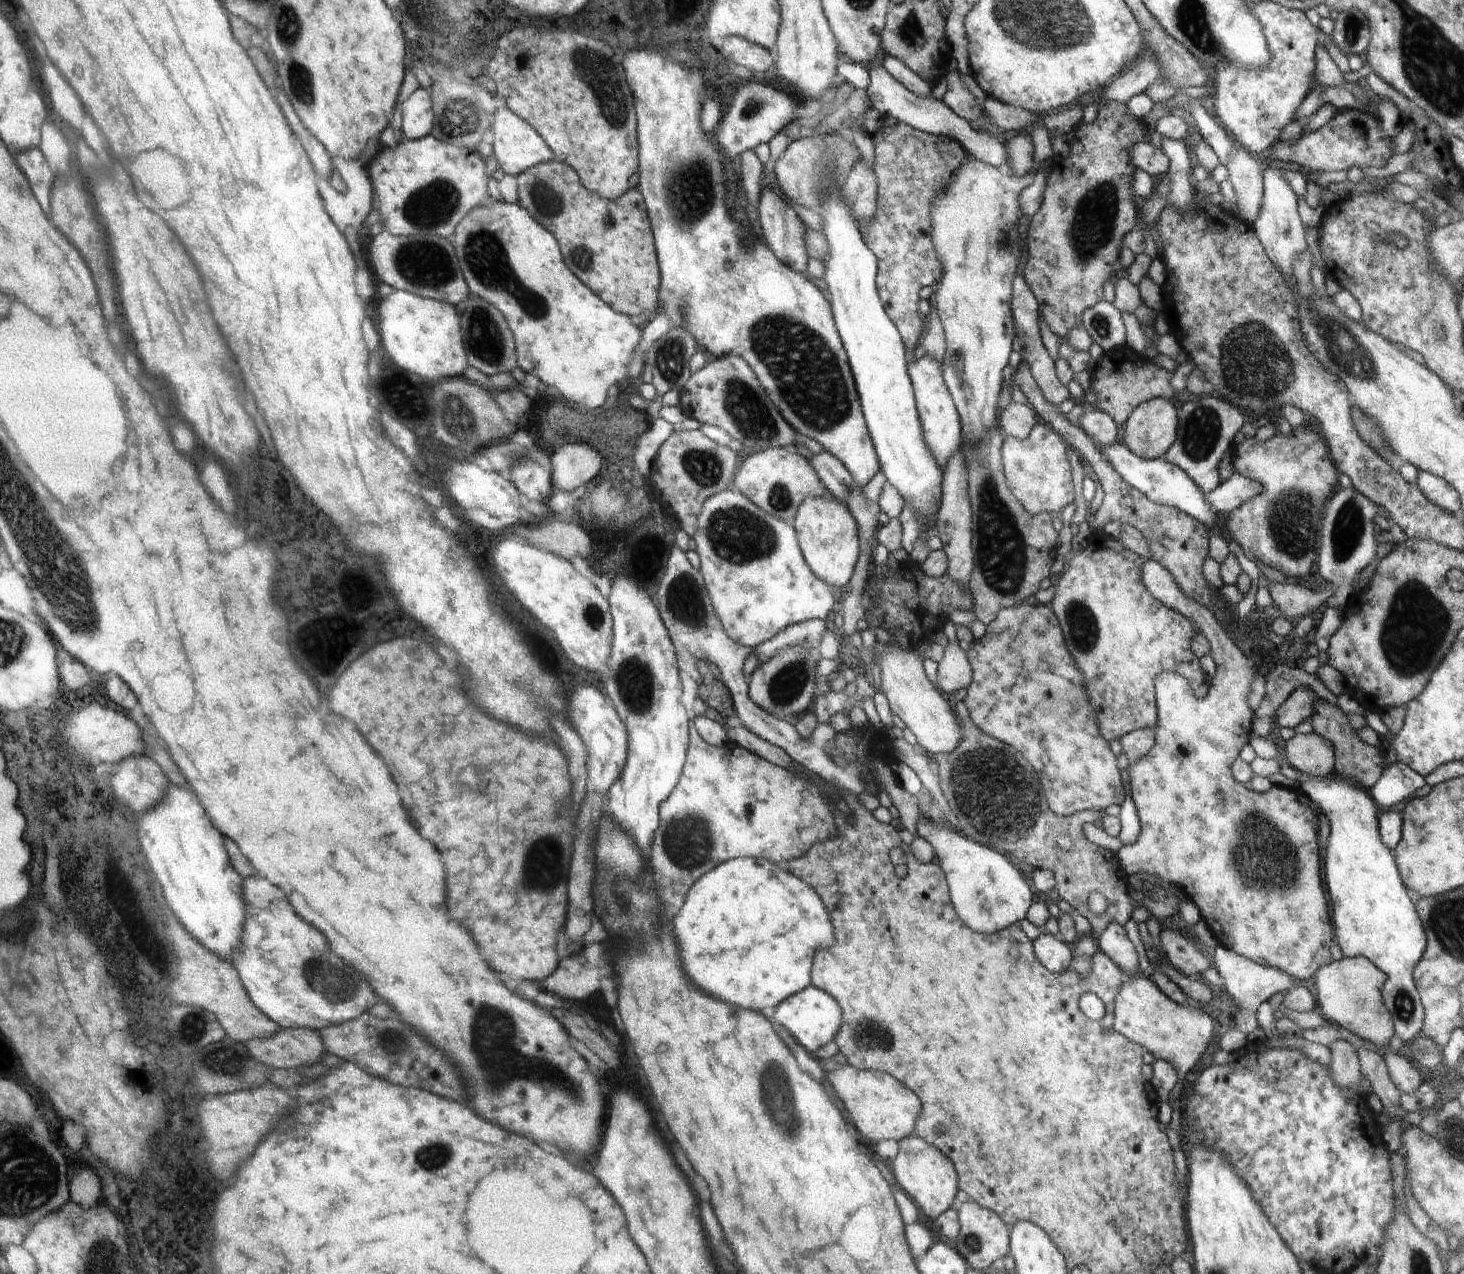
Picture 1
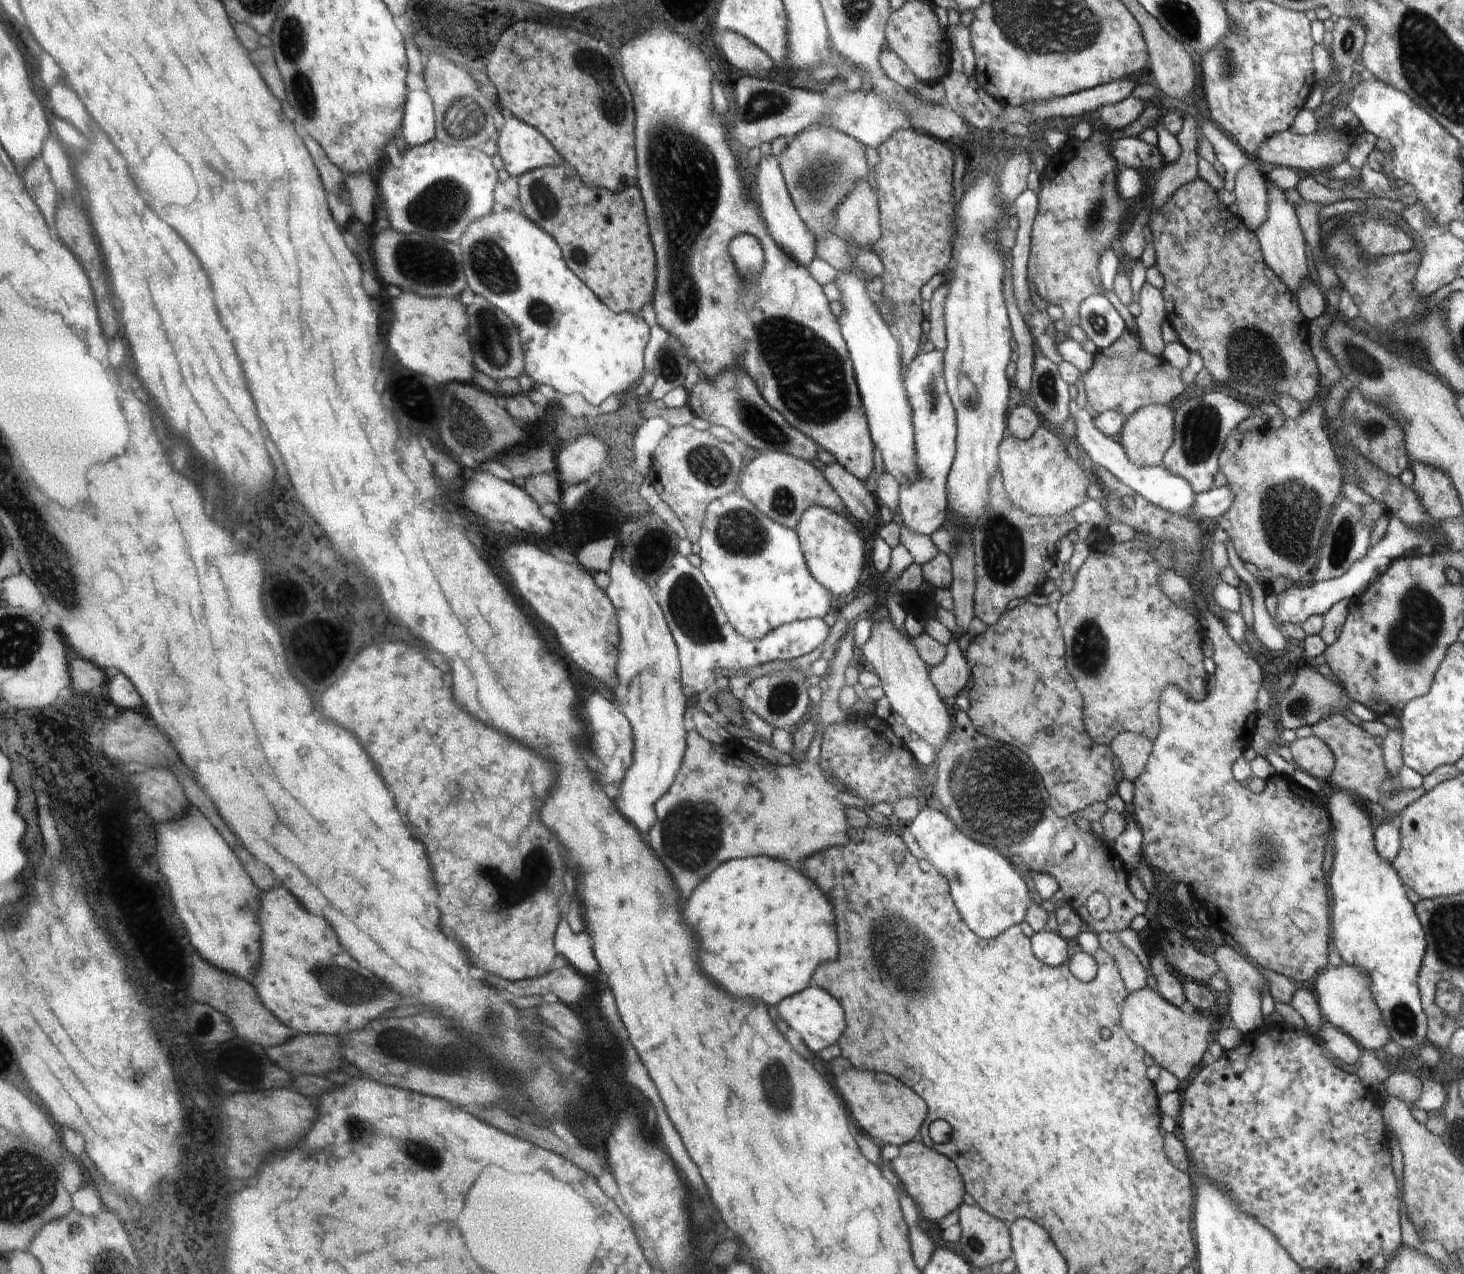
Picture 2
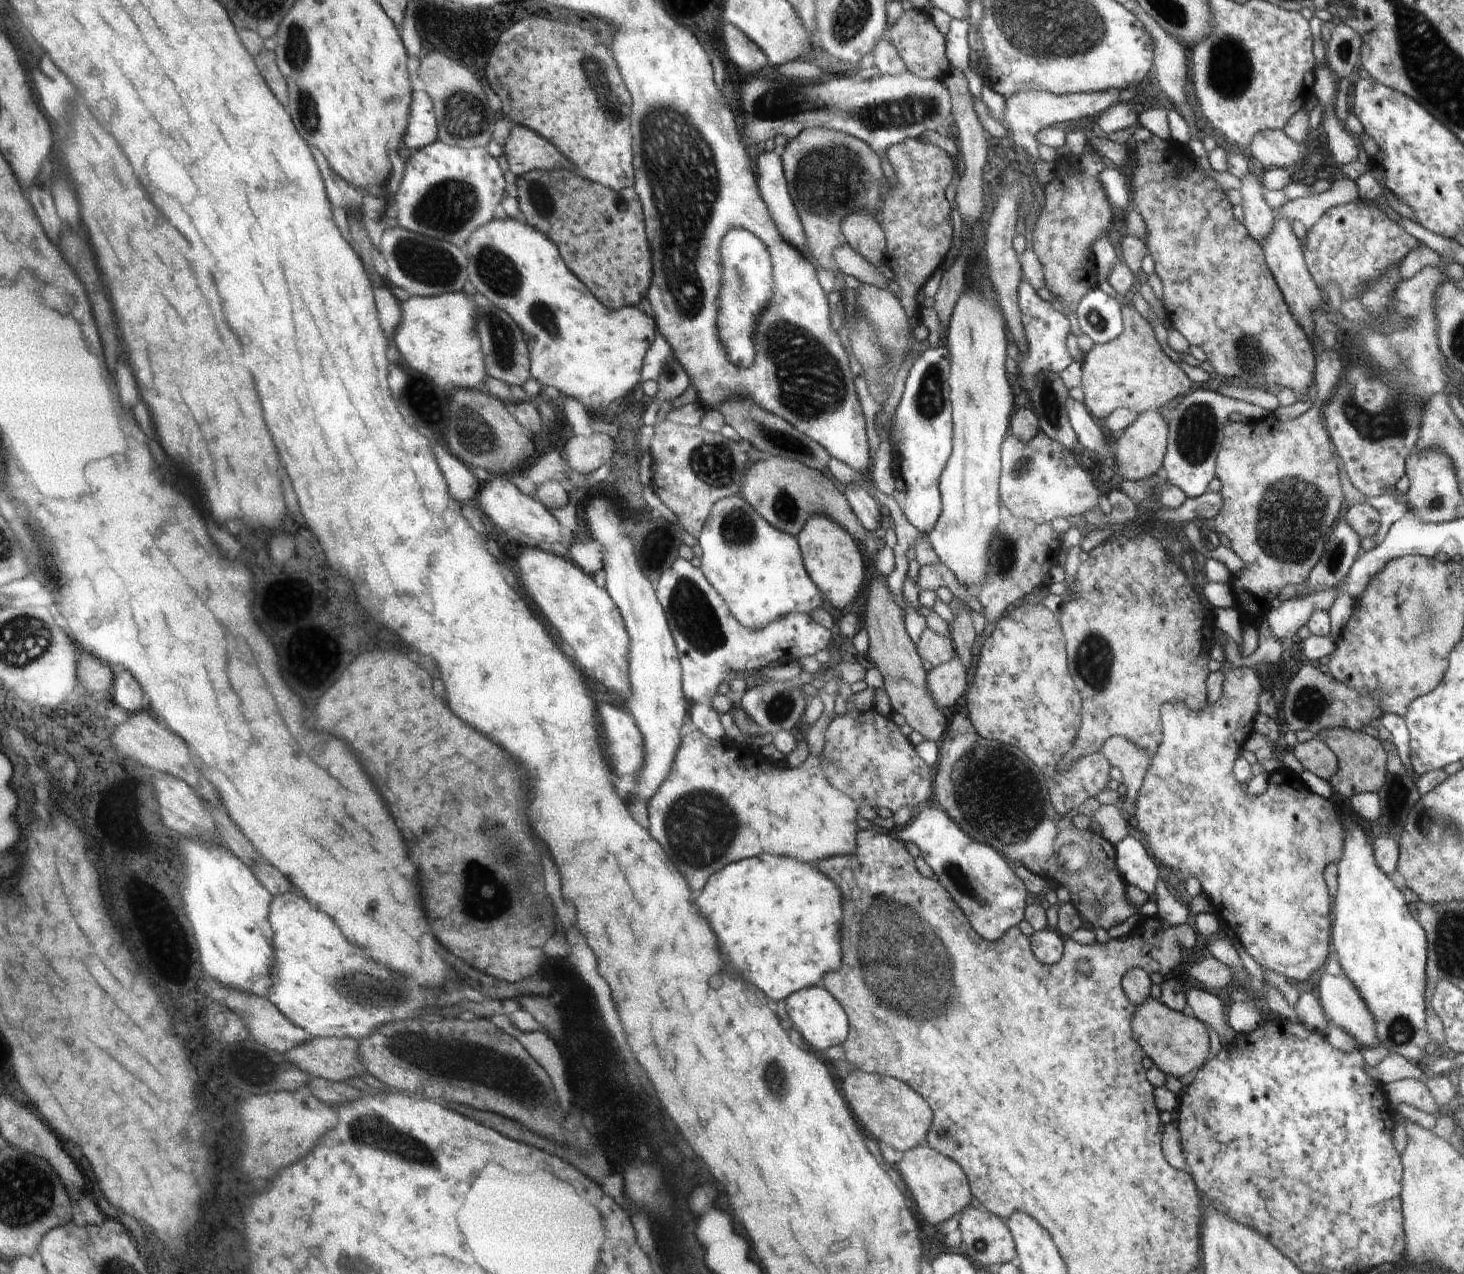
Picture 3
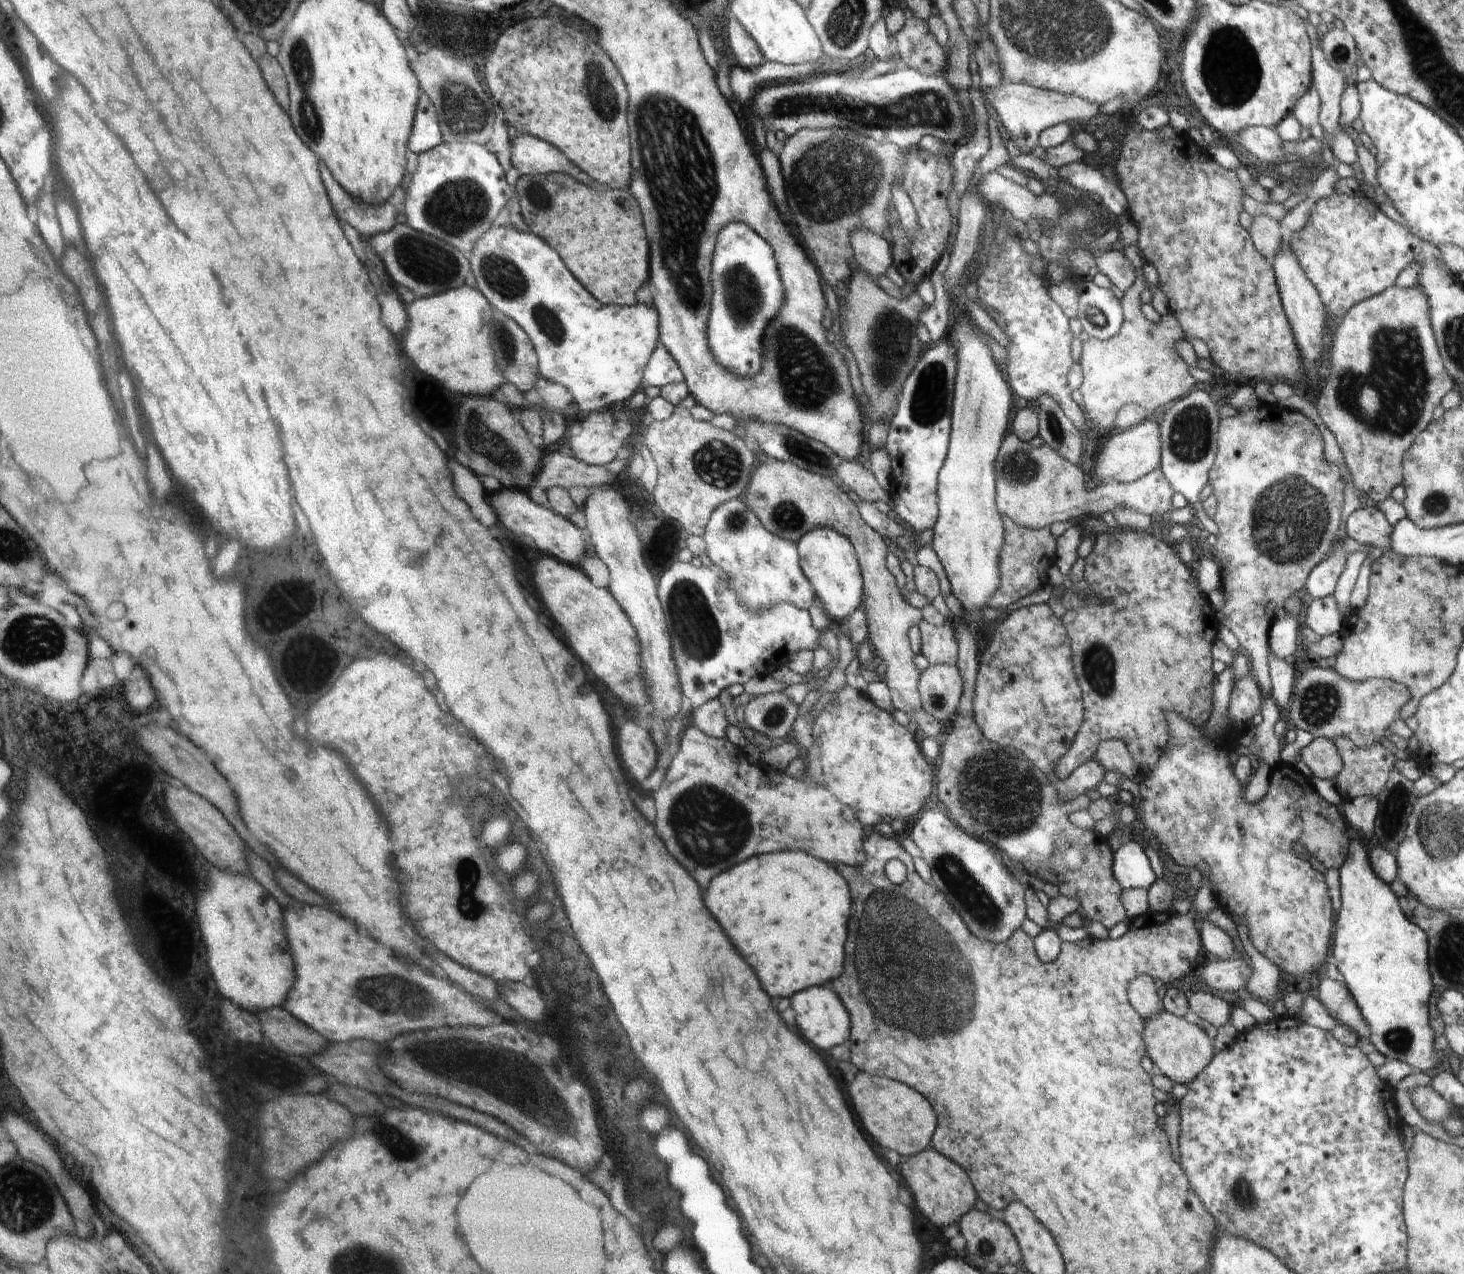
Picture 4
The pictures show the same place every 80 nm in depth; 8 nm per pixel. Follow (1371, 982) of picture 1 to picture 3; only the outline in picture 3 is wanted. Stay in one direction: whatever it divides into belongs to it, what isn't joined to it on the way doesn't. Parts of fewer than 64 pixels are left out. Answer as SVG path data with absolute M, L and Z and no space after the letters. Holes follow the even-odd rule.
M1321 972L1318 984L1318 996L1329 1024L1338 1025L1346 1032L1349 1032L1360 1049L1366 1047L1372 1048L1378 1045L1372 1013L1368 1010L1362 997L1358 996L1356 987L1351 984L1346 974L1341 972L1340 974L1336 974L1336 976L1332 976L1327 972Z

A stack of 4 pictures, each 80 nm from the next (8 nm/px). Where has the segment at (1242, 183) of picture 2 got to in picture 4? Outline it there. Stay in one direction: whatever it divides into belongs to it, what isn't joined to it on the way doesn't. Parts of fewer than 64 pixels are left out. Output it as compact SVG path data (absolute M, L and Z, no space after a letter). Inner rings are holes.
M1260 215L1253 217L1248 231L1254 246L1272 265L1275 256L1285 241L1285 229L1281 227L1279 222L1272 220L1269 216Z

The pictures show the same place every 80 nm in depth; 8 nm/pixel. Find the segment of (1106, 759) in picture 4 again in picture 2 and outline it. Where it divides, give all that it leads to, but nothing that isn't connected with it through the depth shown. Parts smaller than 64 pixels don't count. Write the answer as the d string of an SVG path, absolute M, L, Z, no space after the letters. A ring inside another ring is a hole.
M1130 731L1117 734L1108 744L1113 756L1121 762L1123 778L1130 782L1144 770L1153 745L1149 738Z

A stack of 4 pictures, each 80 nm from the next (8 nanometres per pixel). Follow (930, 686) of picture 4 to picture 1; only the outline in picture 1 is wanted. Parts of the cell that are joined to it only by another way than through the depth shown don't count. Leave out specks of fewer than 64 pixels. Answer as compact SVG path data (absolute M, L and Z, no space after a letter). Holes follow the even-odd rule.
M946 620L941 629L946 633L949 644L945 647L942 660L938 663L936 683L944 693L952 694L958 692L960 688L970 686L973 670L965 650L958 645L955 624L951 620Z

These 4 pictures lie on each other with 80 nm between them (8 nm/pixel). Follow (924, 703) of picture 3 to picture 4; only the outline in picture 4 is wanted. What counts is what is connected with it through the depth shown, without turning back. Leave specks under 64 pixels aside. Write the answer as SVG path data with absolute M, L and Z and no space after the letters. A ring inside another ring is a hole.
M773 460L771 463L763 464L758 467L754 473L753 481L749 486L747 493L744 495L744 501L748 504L750 510L760 519L762 526L773 535L778 535L781 539L797 543L810 531L827 527L838 531L838 534L845 536L852 543L856 550L857 557L861 563L861 573L865 577L865 613L867 618L869 642L873 652L876 655L878 666L884 670L886 675L886 683L889 686L892 706L895 710L903 710L906 712L912 722L917 724L917 728L922 730L926 736L935 738L943 730L940 721L935 719L933 715L927 713L921 705L920 691L917 689L921 672L914 666L912 657L915 652L909 643L908 631L911 626L916 626L923 619L920 609L908 606L902 600L902 594L896 586L894 576L888 572L886 568L886 554L888 548L884 544L884 538L880 536L880 532L875 531L863 518L856 504L848 498L848 494L838 488L830 478L806 470L803 467L797 467L790 462L781 462Z

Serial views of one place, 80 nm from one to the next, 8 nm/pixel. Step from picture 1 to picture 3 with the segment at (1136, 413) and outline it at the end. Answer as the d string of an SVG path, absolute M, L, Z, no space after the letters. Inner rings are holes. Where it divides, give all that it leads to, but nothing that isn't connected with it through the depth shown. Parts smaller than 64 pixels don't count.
M1142 411L1123 430L1113 446L1113 464L1117 469L1118 479L1128 479L1129 481L1140 481L1146 477L1155 475L1163 469L1163 458L1168 442L1168 423L1158 411Z

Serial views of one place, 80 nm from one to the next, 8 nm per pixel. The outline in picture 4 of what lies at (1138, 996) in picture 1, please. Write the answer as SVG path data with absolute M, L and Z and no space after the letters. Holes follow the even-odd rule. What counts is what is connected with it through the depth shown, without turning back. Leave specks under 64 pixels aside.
M1162 1010L1144 1022L1146 1055L1153 1060L1156 1071L1168 1077L1174 1084L1188 1086L1209 1065L1216 1054L1213 1041L1206 1035L1204 1029L1197 1024L1191 1024L1184 1017L1177 1017Z

